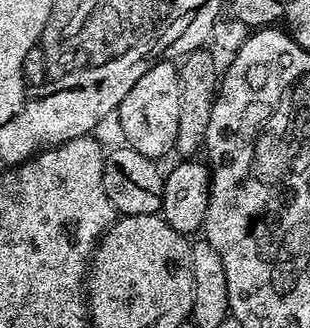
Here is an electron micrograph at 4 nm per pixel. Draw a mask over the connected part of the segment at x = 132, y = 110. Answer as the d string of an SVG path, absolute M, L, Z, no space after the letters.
M170 60L155 62L136 84L132 84L132 92L124 96L118 105L116 119L122 129L125 145L155 160L173 151L176 140L176 127L180 125L180 92L182 91L182 76L177 65Z

